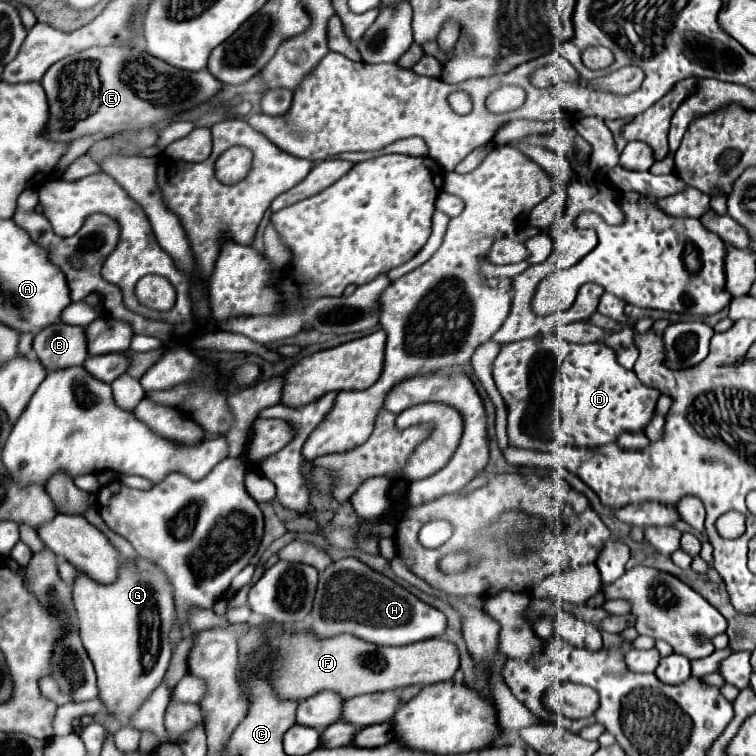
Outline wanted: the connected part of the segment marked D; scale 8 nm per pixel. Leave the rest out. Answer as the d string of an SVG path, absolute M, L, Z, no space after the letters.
M556 335L502 345L492 373L508 409L510 447L532 447L530 403L534 397L538 403L540 391L556 391L556 413L562 425L558 441L572 447L598 447L614 443L624 431L644 431L660 397L656 389L644 387L634 371L624 369L608 345L578 345Z

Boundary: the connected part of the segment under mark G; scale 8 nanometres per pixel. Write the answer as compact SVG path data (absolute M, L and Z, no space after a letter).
M124 561L120 565L118 579L112 585L100 585L78 571L76 581L72 585L72 601L78 615L82 645L90 661L94 663L94 669L98 675L100 699L108 707L110 715L126 721L148 699L148 695L162 683L168 661L172 657L172 645L168 637L174 623L172 587L156 565L152 563L130 565Z

